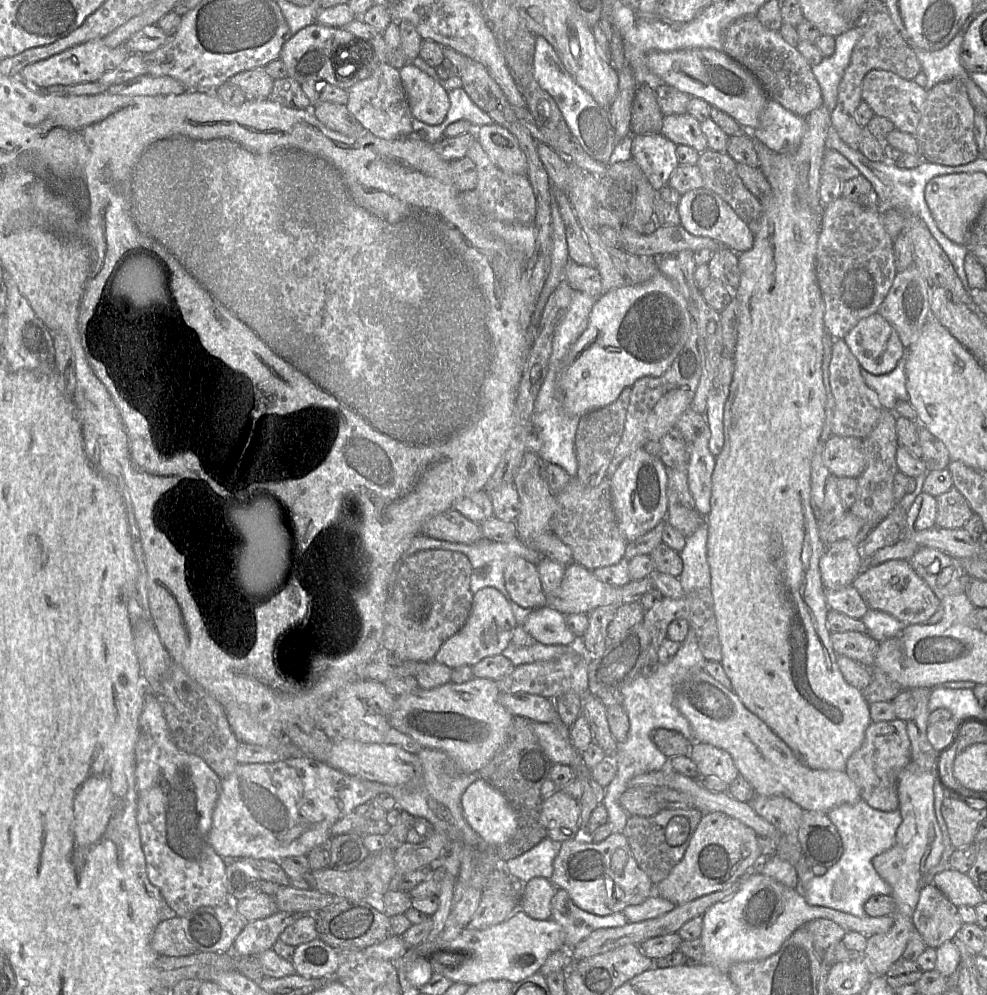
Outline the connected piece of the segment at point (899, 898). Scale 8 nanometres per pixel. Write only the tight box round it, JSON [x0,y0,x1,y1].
[873,761,944,916]

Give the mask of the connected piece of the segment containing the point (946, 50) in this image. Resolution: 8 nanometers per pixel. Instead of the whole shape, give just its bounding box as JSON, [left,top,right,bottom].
[913,24,969,92]

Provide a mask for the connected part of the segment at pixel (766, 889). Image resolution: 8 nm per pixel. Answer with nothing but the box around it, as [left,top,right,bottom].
[699,870,894,971]

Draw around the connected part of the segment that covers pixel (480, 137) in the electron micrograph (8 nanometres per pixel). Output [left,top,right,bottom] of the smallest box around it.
[474,123,527,174]

